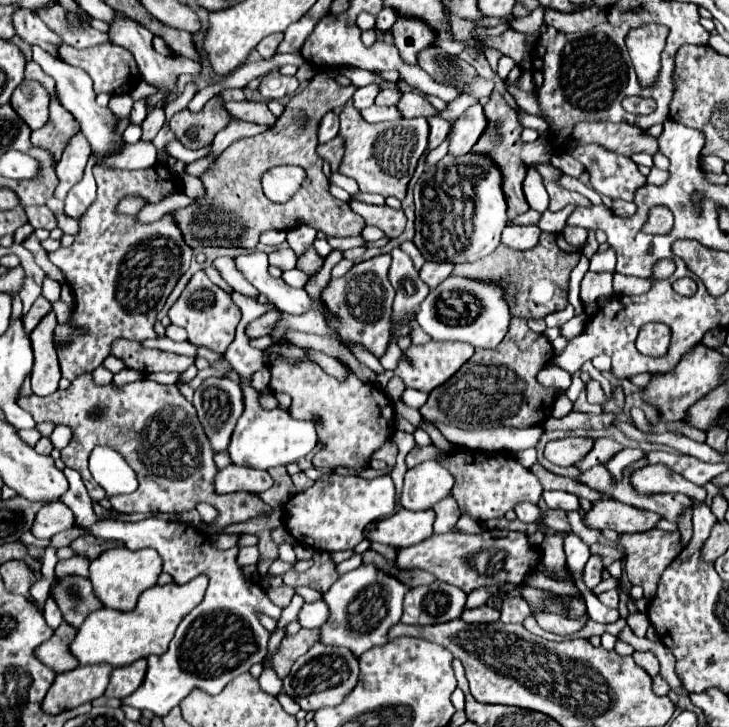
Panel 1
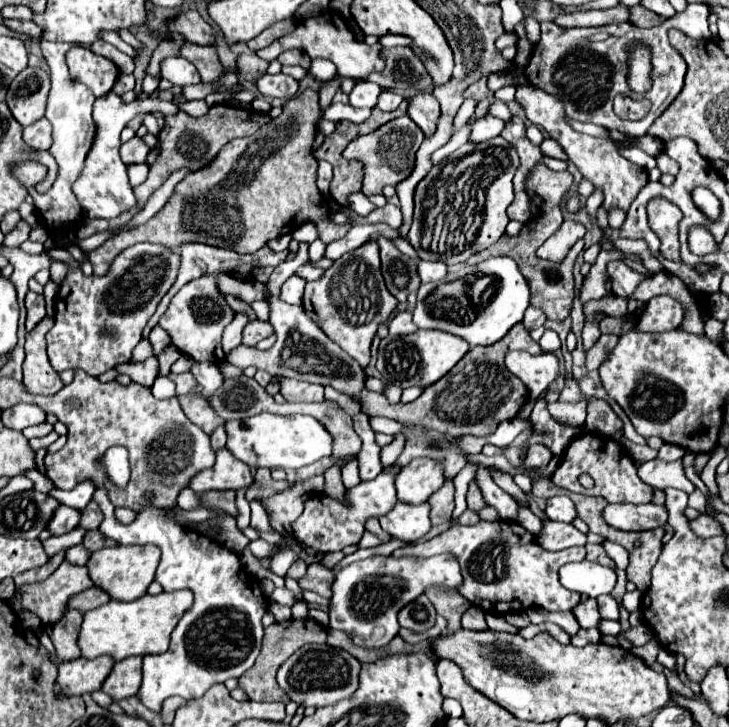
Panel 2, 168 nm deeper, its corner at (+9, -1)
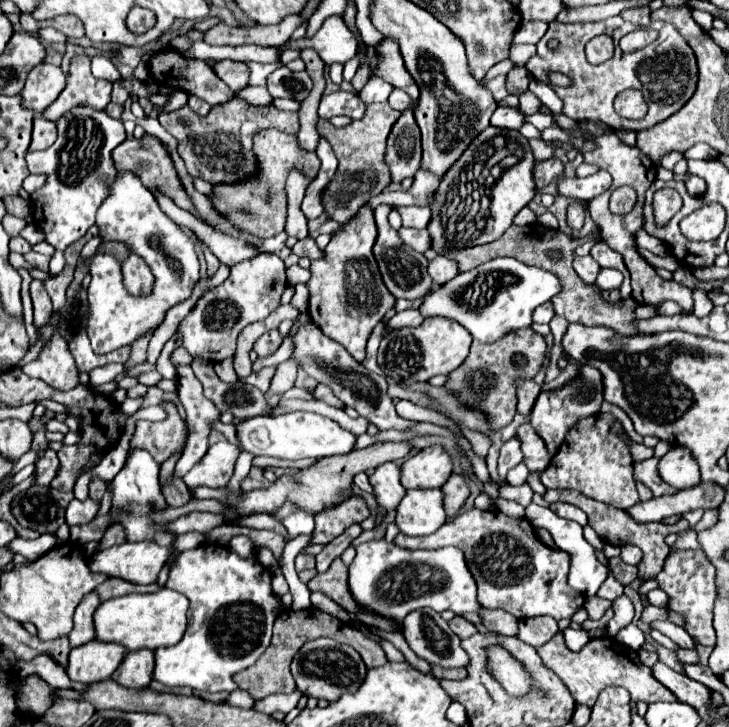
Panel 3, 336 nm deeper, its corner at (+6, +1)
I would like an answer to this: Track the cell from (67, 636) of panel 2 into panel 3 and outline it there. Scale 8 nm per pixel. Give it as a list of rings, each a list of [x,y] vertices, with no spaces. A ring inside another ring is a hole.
[[[90,592],[88,596],[84,596],[74,612],[74,628],[72,632],[68,634],[68,640],[70,640],[70,646],[76,648],[76,646],[82,646],[82,644],[88,644],[94,640],[94,624],[92,624],[92,614],[94,610],[98,608],[100,600],[98,600],[98,594],[96,592]]]

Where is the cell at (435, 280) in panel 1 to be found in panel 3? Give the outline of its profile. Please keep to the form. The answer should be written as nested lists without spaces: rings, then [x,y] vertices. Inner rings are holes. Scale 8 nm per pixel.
[[[436,256],[428,266],[428,274],[434,280],[434,284],[444,284],[444,282],[452,280],[458,272],[460,270],[458,270],[456,262],[448,260],[446,256]]]

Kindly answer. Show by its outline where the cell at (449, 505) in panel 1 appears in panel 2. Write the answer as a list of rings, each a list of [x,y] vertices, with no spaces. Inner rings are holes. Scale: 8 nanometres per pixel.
[[[447,480],[447,482],[429,498],[429,504],[431,504],[431,522],[433,522],[433,526],[451,520],[451,512],[453,512],[453,508],[455,508],[453,494],[455,494],[455,486],[453,486],[451,480]]]

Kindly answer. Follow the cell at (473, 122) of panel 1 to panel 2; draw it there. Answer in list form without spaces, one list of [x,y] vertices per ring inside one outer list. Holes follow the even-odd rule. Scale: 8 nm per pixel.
[[[485,116],[481,120],[473,122],[473,132],[471,132],[471,142],[485,142],[489,138],[495,138],[501,134],[501,130],[505,128],[505,122],[495,118],[495,116]]]

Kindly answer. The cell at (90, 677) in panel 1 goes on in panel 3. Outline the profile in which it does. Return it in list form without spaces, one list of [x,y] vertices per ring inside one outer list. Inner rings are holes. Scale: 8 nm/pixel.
[[[92,640],[80,648],[72,648],[68,656],[68,676],[74,682],[100,682],[108,680],[122,662],[126,650],[120,644]]]

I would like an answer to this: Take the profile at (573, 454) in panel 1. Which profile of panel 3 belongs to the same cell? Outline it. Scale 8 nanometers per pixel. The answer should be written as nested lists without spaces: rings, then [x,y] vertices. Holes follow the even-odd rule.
[[[530,424],[520,426],[516,434],[522,440],[524,464],[528,466],[528,470],[544,470],[550,460],[544,440],[540,440],[540,436],[534,432],[534,428]]]

